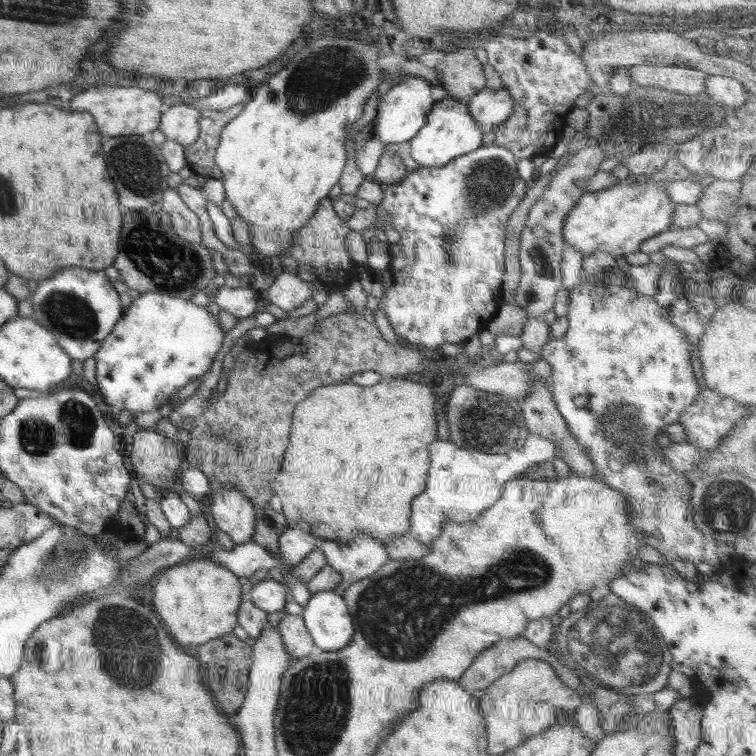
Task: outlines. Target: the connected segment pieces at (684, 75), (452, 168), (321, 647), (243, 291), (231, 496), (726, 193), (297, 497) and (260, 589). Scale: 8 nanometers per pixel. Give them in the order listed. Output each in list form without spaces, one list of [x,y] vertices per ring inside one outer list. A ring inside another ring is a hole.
[[[632,65],[627,67],[635,87],[653,86],[667,92],[679,92],[684,96],[699,96],[707,82],[708,74],[686,65]]]
[[[488,144],[488,146],[482,145],[473,152],[451,160],[444,166],[421,167],[416,170],[411,170],[407,177],[403,178],[400,182],[384,187],[384,196],[378,205],[392,216],[391,227],[394,228],[396,232],[399,232],[401,240],[397,243],[395,249],[391,251],[392,259],[390,259],[388,269],[391,271],[391,276],[394,279],[392,285],[383,290],[379,309],[382,310],[386,318],[388,318],[388,322],[390,322],[392,328],[394,328],[394,332],[400,341],[416,349],[422,349],[431,355],[442,356],[446,344],[462,344],[478,331],[487,328],[498,307],[504,303],[503,276],[505,275],[505,238],[507,224],[510,215],[522,202],[523,196],[527,193],[531,185],[531,183],[524,181],[524,179],[518,175],[516,163],[517,160],[515,156],[512,155],[512,152],[510,152],[508,148],[494,144]]]
[[[334,590],[312,594],[302,618],[316,651],[340,650],[352,640],[354,625],[346,601]]]
[[[219,286],[214,302],[221,310],[238,319],[249,318],[262,308],[262,295],[252,287],[228,288]]]
[[[238,490],[212,492],[210,512],[217,527],[237,544],[251,540],[255,531],[256,513],[250,499]]]
[[[740,178],[738,180],[715,179],[706,185],[695,205],[700,209],[704,219],[730,222],[730,218],[738,210],[741,188]]]
[[[396,377],[386,378],[374,386],[362,387],[350,382],[332,384],[329,386],[319,387],[308,395],[308,398],[299,402],[293,412],[291,433],[286,454],[284,454],[284,468],[276,476],[273,482],[275,496],[280,498],[282,504],[282,514],[287,520],[290,527],[298,527],[306,532],[317,535],[323,540],[333,540],[334,542],[344,542],[354,538],[357,532],[371,534],[375,540],[388,543],[392,538],[404,535],[408,530],[408,523],[411,518],[412,501],[424,492],[427,482],[427,472],[429,469],[430,459],[429,452],[426,450],[430,442],[434,442],[436,435],[436,413],[434,410],[435,395],[432,390],[426,387],[421,379]]]
[[[267,577],[254,585],[245,598],[266,612],[278,612],[284,609],[289,594],[286,584]]]

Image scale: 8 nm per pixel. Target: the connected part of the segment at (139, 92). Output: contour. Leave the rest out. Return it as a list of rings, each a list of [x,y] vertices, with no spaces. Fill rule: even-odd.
[[[104,86],[104,88],[92,88],[72,98],[70,108],[72,110],[86,110],[94,116],[98,132],[106,136],[141,135],[152,133],[159,128],[162,112],[168,104],[160,102],[160,96],[142,88],[126,88],[126,86]]]

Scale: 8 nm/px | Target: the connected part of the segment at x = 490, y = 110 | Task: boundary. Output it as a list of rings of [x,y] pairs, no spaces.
[[[484,88],[471,97],[466,105],[469,115],[484,128],[484,132],[490,132],[512,114],[513,98],[505,89]]]

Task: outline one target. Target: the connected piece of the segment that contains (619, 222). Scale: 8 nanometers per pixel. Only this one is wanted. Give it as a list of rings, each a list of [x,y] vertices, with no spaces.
[[[628,178],[619,179],[619,183],[608,190],[598,192],[586,191],[566,215],[562,236],[565,244],[573,246],[583,254],[584,257],[604,250],[615,256],[625,256],[632,252],[638,252],[640,245],[655,234],[664,232],[672,224],[673,212],[676,202],[672,202],[665,191],[668,183],[656,183],[650,180],[635,180]]]

